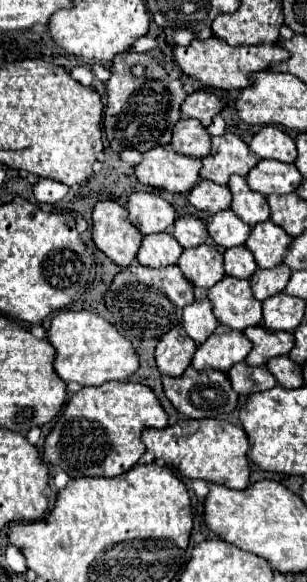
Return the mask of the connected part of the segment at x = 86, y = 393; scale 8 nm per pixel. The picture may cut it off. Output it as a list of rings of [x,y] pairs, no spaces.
[[[109,381],[99,387],[83,387],[77,391],[61,415],[55,419],[53,431],[45,439],[45,461],[51,463],[55,469],[63,469],[71,477],[117,477],[121,473],[127,473],[133,469],[141,455],[145,453],[145,445],[141,441],[143,429],[165,429],[169,425],[169,415],[161,407],[155,393],[141,385],[131,381]]]

